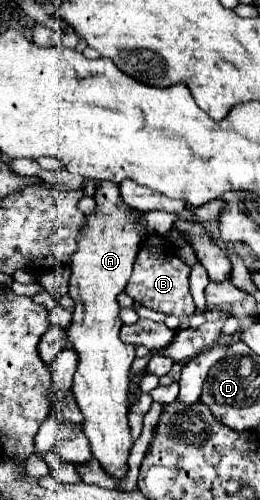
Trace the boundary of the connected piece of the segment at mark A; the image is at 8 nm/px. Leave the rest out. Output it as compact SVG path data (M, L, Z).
M103 181L103 185L97 185L97 211L87 217L87 229L79 237L77 253L71 257L71 285L69 285L69 295L75 301L73 309L73 321L67 331L69 343L79 355L79 365L73 377L73 395L79 403L79 409L85 417L83 423L83 433L87 435L91 443L93 457L101 463L101 467L107 471L107 475L121 479L127 473L127 457L129 449L133 445L133 439L129 435L129 423L127 423L127 389L129 389L129 369L135 359L135 347L127 345L119 339L119 329L121 329L121 319L119 319L119 303L117 295L125 289L127 279L131 277L135 255L141 247L143 241L143 229L139 229L137 219L139 213L127 213L127 205L119 197L119 185L111 185L109 181Z

